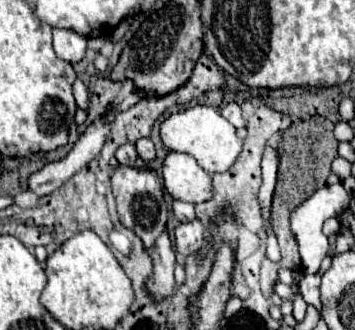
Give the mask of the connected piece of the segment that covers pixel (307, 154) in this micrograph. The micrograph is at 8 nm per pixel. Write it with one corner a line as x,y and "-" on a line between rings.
322,116
306,118
298,124
292,124
286,132
282,132
282,142
278,144
278,158
280,158
278,184
276,184
276,192
274,192
274,200
272,200
272,230
278,238
282,258
278,262
270,262
270,260
262,262
260,284
262,284
264,296
270,296
272,286
278,282
280,268
298,270
302,264
296,238
290,232
286,218
298,204
302,204
306,200
306,196
312,196
320,186
326,186
326,180
330,176
330,162
338,156
336,148
338,148
338,140
334,138
334,124

